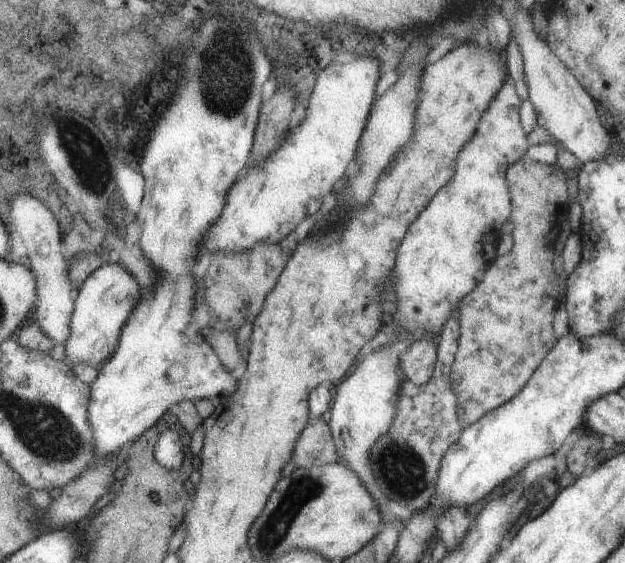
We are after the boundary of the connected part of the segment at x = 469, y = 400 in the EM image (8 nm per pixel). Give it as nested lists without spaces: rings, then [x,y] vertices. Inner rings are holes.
[[[524,155],[507,167],[506,179],[512,205],[510,221],[514,224],[512,247],[486,268],[480,283],[460,298],[457,307],[459,336],[450,377],[457,403],[463,409],[464,426],[469,426],[487,411],[501,406],[516,395],[558,339],[552,330],[552,317],[554,303],[560,293],[560,280],[554,273],[551,261],[554,253],[552,243],[570,203],[564,184],[565,173],[556,164],[544,165]]]

